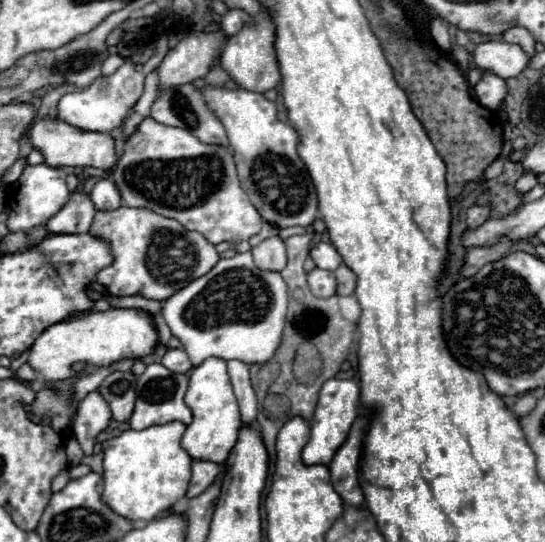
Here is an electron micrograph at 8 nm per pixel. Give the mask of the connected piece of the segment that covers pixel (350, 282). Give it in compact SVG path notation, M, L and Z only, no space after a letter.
M340 266L336 272L336 280L338 280L338 296L350 296L356 288L356 276L352 274L352 270L348 270L348 266Z

